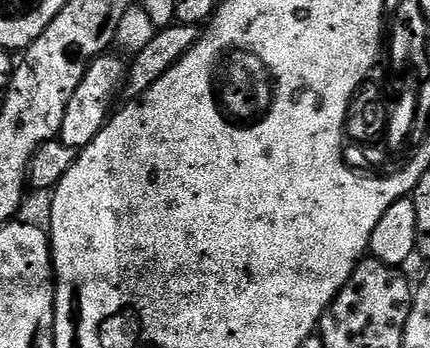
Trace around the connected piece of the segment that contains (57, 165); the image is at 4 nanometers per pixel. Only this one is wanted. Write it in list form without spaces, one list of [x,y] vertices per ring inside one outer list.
[[[107,51],[95,61],[91,61],[84,79],[80,79],[80,87],[76,87],[76,95],[68,99],[68,111],[64,111],[64,123],[60,123],[57,138],[40,146],[30,161],[28,181],[33,188],[35,185],[38,189],[53,190],[60,178],[66,174],[66,168],[74,161],[75,151],[89,147],[92,139],[96,139],[96,135],[105,127],[115,108],[114,100],[117,99],[118,93],[120,97],[126,84],[128,65],[125,60],[122,62],[117,55],[119,56],[117,52]]]

